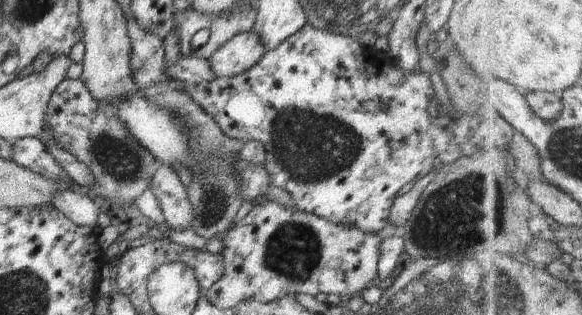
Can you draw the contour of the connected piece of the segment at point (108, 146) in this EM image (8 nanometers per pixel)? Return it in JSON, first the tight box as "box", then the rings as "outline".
{"box":[45,78,161,208],"outline":[[[65,78],[55,88],[55,91],[53,92],[53,95],[51,96],[51,99],[48,103],[45,125],[47,125],[47,129],[51,131],[53,139],[55,139],[55,141],[57,141],[57,143],[59,143],[59,145],[61,145],[64,150],[67,150],[69,153],[75,154],[75,157],[77,157],[79,161],[85,162],[85,165],[87,167],[90,167],[91,173],[95,176],[95,179],[97,180],[97,186],[95,188],[89,188],[88,190],[94,191],[95,195],[99,197],[105,197],[105,199],[109,199],[111,204],[117,203],[117,205],[120,205],[123,208],[133,204],[135,199],[137,199],[137,197],[139,197],[147,189],[147,186],[152,181],[154,173],[157,171],[157,169],[159,169],[159,166],[161,165],[151,155],[151,153],[149,153],[142,145],[139,145],[139,142],[135,141],[133,137],[131,137],[131,134],[126,130],[122,121],[119,121],[119,119],[117,119],[116,117],[109,117],[108,112],[105,112],[103,107],[99,107],[98,101],[91,95],[91,93],[89,93],[89,90],[87,89],[87,86],[85,85],[83,79],[72,80],[69,78]]]}

